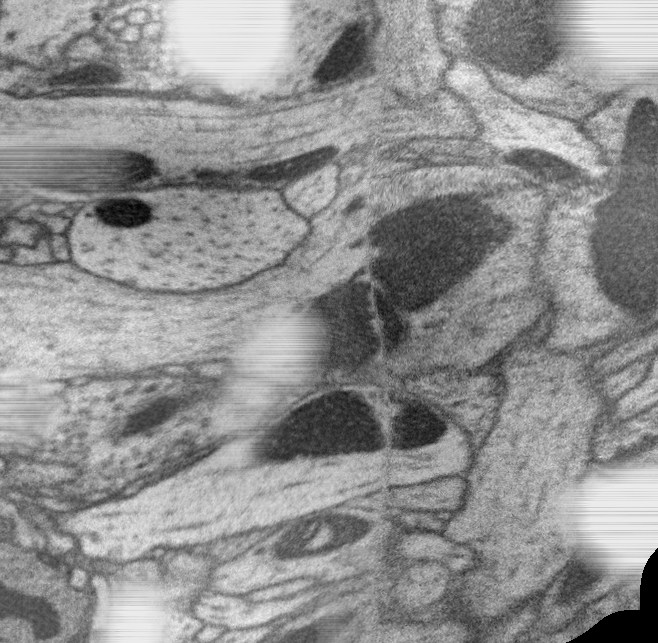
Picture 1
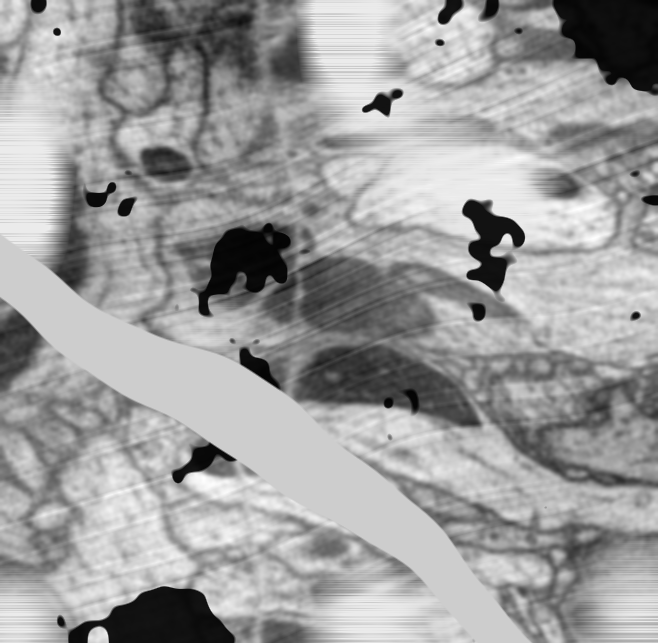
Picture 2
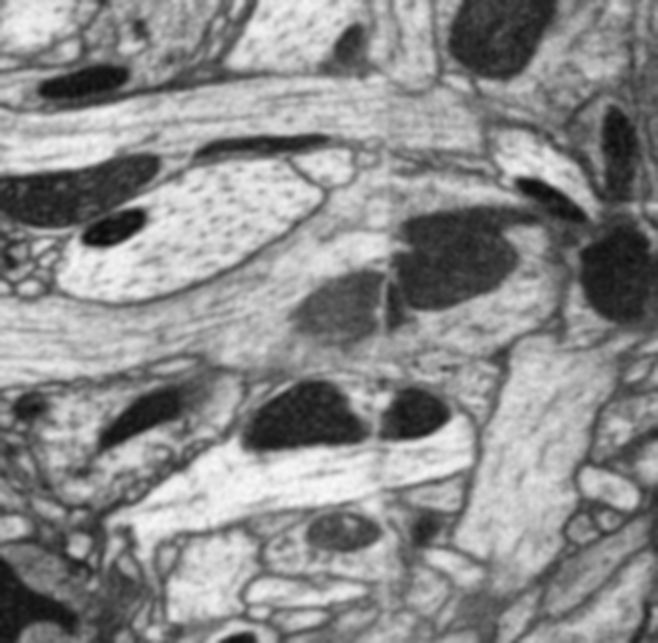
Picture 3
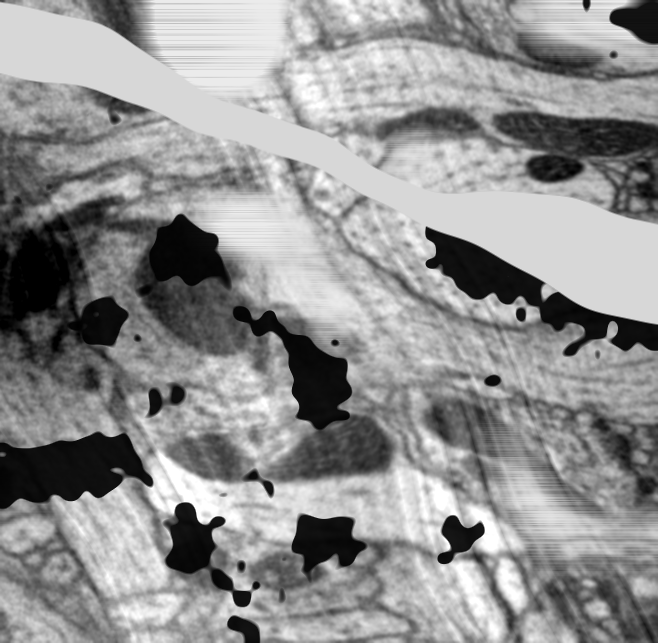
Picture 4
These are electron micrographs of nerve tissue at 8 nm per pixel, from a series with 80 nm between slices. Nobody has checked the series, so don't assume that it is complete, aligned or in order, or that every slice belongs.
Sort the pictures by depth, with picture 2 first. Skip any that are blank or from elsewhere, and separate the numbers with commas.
2, 1, 3, 4

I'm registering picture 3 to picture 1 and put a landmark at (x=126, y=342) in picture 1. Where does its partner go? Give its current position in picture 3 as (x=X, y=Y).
(x=112, y=353)

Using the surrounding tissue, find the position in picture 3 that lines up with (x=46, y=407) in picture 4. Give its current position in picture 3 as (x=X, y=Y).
(x=568, y=375)

